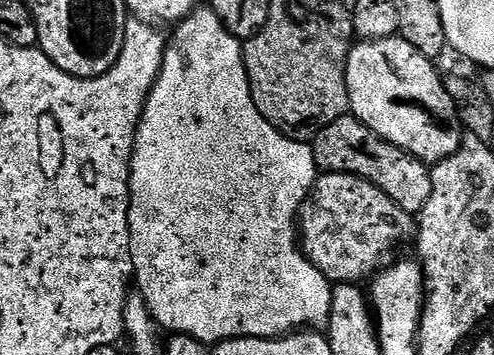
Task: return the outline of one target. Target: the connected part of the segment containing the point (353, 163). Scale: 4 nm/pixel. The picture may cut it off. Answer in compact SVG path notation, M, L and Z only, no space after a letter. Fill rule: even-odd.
M350 113L342 115L340 119L333 121L333 125L318 132L313 139L313 150L315 166L320 172L336 171L342 175L360 175L380 187L387 195L397 196L399 207L413 217L425 209L429 193L433 193L431 167L428 164L420 159L412 159L406 151L394 147L392 143L370 131Z

